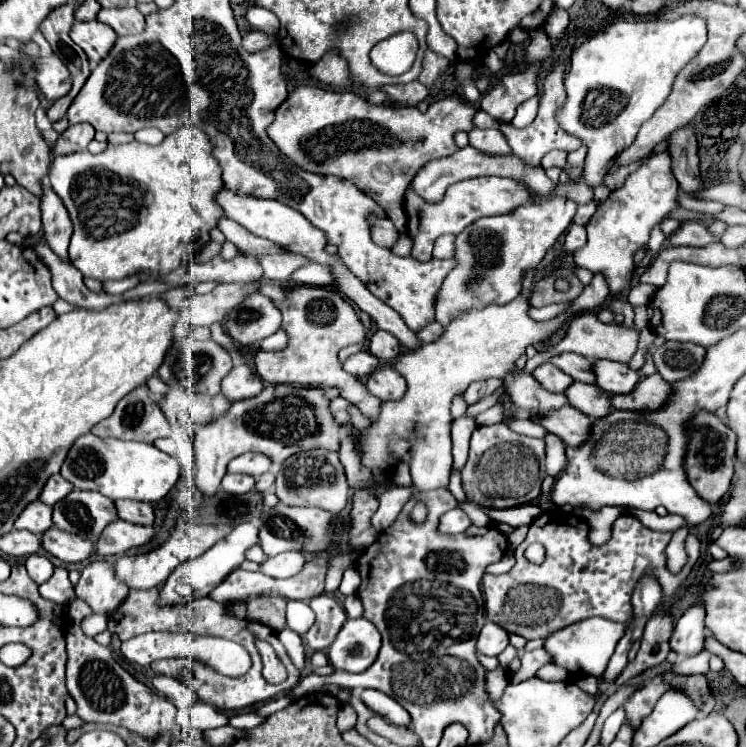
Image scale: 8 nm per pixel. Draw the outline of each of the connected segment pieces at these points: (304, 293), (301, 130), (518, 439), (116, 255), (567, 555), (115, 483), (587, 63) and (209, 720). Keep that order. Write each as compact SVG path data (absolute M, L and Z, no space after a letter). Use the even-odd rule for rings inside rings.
M295 285L289 289L287 297L277 303L283 315L283 331L289 337L289 343L281 351L259 351L255 355L255 369L259 377L267 383L291 383L291 385L307 385L307 387L339 387L341 397L353 401L359 411L373 419L379 415L379 405L383 403L375 395L371 395L363 381L351 377L341 369L337 359L337 351L345 345L361 343L365 339L365 329L349 301L345 301L335 291L311 285Z
M295 87L287 101L277 109L275 121L267 127L267 135L279 147L283 155L287 155L295 165L307 169L315 175L335 175L351 181L365 193L371 193L375 201L387 211L387 217L395 223L399 233L407 231L407 213L403 213L403 193L411 183L411 177L429 161L437 157L445 157L457 151L453 143L455 131L471 131L473 117L477 109L457 96L444 98L429 105L425 113L417 107L405 105L371 105L361 95L345 91L325 91L321 87Z
M505 423L477 427L471 435L471 449L465 467L461 469L463 491L469 501L481 507L509 509L537 501L545 477L545 441L519 435Z
M183 127L167 135L161 145L143 145L139 141L127 145L109 145L107 151L93 155L79 151L73 155L59 155L49 169L49 183L61 197L73 221L73 237L69 245L69 259L83 277L97 281L125 279L141 271L167 275L181 265L191 239L199 233L209 233L223 217L215 193L225 189L219 163L213 159L213 145L199 127Z
M553 509L539 515L529 525L527 539L515 551L517 563L513 569L505 575L483 575L481 585L485 593L487 619L525 639L545 639L557 629L589 617L629 623L633 617L631 593L641 577L651 575L659 579L663 589L659 605L665 605L683 587L693 565L701 557L701 541L689 533L689 561L679 575L669 573L665 567L665 547L671 539L671 533L651 531L631 513L621 513L615 519L613 537L601 547L591 545L587 533L587 523L563 509ZM531 543L541 543L545 547L545 561L541 565L525 559L525 549Z
M87 433L79 437L63 467L61 475L75 485L75 489L81 491L99 491L101 495L117 501L117 499L131 499L131 501L147 501L155 503L161 501L171 487L179 479L179 461L163 451L159 451L151 443L139 443L139 441L121 441L121 439L109 439L109 437L95 437L93 433Z
M687 13L675 21L617 21L573 51L571 69L565 75L567 101L557 119L567 133L579 137L589 147L583 167L583 181L589 187L597 187L603 183L609 165L623 149L627 149L635 141L641 125L655 113L655 109L659 109L659 105L663 105L663 101L671 93L671 85L679 75L679 69L683 69L691 61L691 57L699 53L705 41L707 23L701 17Z
M197 701L195 705L191 705L191 709L187 709L191 713L191 723L193 727L205 731L205 729L215 729L215 727L223 727L229 723L229 717L221 711L217 711L215 707Z

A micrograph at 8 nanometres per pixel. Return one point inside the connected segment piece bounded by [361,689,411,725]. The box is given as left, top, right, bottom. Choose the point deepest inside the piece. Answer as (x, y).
(380, 703)

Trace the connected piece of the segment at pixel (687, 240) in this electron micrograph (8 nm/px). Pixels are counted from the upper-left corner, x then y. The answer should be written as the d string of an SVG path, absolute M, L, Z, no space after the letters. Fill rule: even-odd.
M685 221L679 227L679 231L671 237L673 245L689 245L689 247L711 245L711 241L719 241L719 237L713 235L707 225L697 223L697 221Z

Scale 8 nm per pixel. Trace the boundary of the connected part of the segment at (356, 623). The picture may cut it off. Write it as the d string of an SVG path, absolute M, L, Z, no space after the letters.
M347 619L339 637L329 649L329 663L335 671L363 673L377 659L381 635L367 619Z

